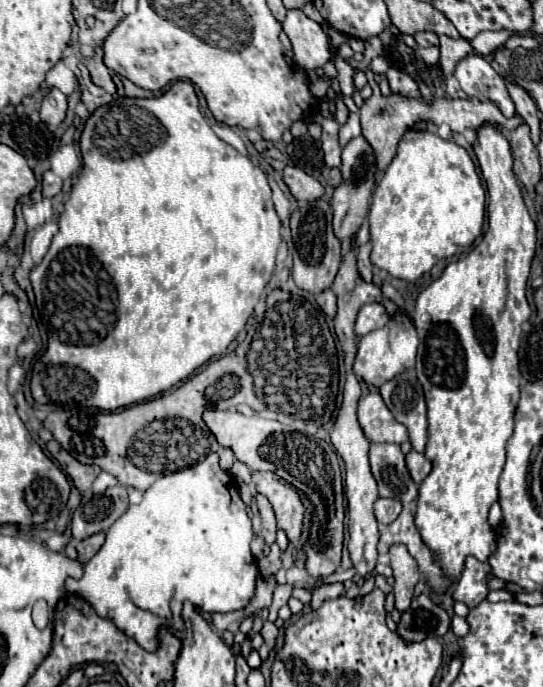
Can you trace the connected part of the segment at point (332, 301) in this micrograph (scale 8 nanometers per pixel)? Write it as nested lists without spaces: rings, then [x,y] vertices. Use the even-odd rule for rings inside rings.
[[[330,288],[322,290],[320,294],[316,294],[316,302],[318,302],[318,306],[322,306],[322,310],[330,318],[334,318],[334,314],[336,314],[336,296],[334,296],[334,292]]]

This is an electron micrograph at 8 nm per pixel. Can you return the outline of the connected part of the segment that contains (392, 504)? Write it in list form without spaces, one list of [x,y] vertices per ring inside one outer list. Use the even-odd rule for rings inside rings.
[[[378,498],[374,504],[374,510],[376,510],[376,520],[380,524],[390,524],[402,512],[402,504],[392,498]]]

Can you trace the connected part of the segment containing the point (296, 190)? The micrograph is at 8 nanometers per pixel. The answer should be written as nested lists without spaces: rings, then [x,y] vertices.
[[[286,166],[284,168],[284,182],[290,188],[290,194],[296,200],[304,200],[304,202],[314,202],[314,198],[322,198],[324,196],[324,188],[322,184],[308,176],[304,170],[296,168],[296,166]]]

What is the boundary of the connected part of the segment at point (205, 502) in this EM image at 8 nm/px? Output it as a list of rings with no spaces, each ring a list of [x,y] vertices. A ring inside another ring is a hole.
[[[210,454],[204,462],[192,468],[178,470],[174,474],[166,474],[158,478],[144,492],[144,500],[138,506],[130,506],[126,514],[118,518],[118,522],[114,522],[114,526],[106,534],[106,542],[102,544],[102,548],[96,552],[92,560],[88,560],[82,566],[84,576],[80,580],[72,580],[72,578],[66,580],[66,592],[78,594],[86,602],[90,602],[90,606],[96,610],[98,616],[110,618],[120,632],[134,638],[146,652],[156,652],[160,646],[158,628],[160,626],[170,628],[174,622],[158,618],[152,612],[132,604],[128,590],[152,590],[152,592],[160,592],[160,596],[174,594],[170,602],[174,618],[180,616],[184,600],[192,602],[198,610],[210,614],[242,610],[252,600],[256,590],[256,580],[260,576],[256,560],[250,554],[250,540],[252,540],[252,522],[246,512],[246,504],[238,494],[238,486],[230,474],[220,470],[218,454]],[[176,572],[179,578],[177,584],[174,584]]]

